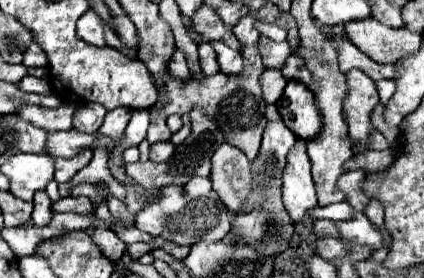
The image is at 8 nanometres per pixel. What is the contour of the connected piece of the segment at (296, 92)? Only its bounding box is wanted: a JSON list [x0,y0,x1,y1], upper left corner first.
[277,82,323,142]

